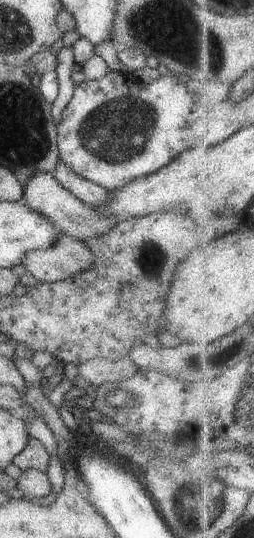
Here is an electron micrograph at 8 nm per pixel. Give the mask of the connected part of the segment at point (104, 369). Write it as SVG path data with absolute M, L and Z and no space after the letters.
M124 355L118 360L111 361L104 357L92 357L77 364L78 374L82 376L93 388L103 382L112 382L129 379L137 370L131 358Z

